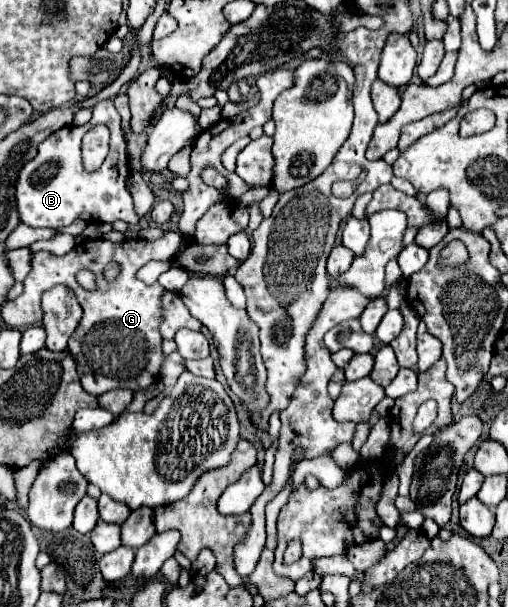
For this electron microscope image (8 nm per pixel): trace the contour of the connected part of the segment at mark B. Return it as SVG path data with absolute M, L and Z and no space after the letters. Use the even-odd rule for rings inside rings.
M110 99L98 101L94 105L92 119L86 125L82 127L68 125L52 133L48 139L40 143L38 155L20 169L16 179L16 207L20 223L30 227L60 229L74 223L80 217L84 221L102 221L102 223L112 223L116 219L122 219L128 225L136 225L132 195L126 189L128 175L130 169L128 169L124 135L120 127L120 115ZM96 125L106 125L110 129L110 153L98 171L86 173L82 167L80 145L84 133L88 133ZM120 147L122 147L122 169L120 169Z

